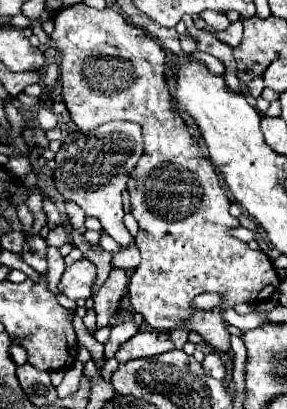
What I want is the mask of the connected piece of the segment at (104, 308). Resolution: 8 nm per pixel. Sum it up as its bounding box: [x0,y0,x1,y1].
[92,268,128,330]

